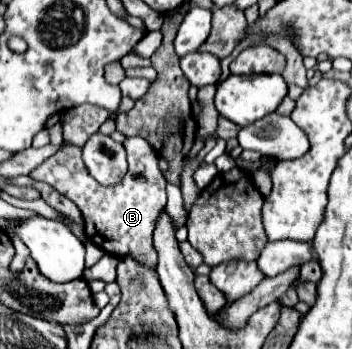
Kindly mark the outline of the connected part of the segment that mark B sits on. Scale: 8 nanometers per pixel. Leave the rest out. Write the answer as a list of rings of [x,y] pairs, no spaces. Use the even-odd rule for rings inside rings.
[[[137,136],[125,138],[123,148],[127,152],[129,170],[123,176],[123,180],[113,186],[101,186],[89,176],[81,159],[82,148],[77,148],[77,146],[61,148],[55,156],[51,156],[41,166],[37,166],[29,174],[29,178],[47,182],[59,194],[63,194],[71,202],[75,202],[83,214],[87,238],[93,244],[97,244],[103,252],[107,252],[115,258],[131,256],[139,264],[155,270],[157,250],[153,248],[153,230],[155,230],[155,222],[167,202],[167,194],[165,194],[167,182],[161,174],[157,152],[149,146],[149,142],[145,142],[143,138],[137,138]]]

